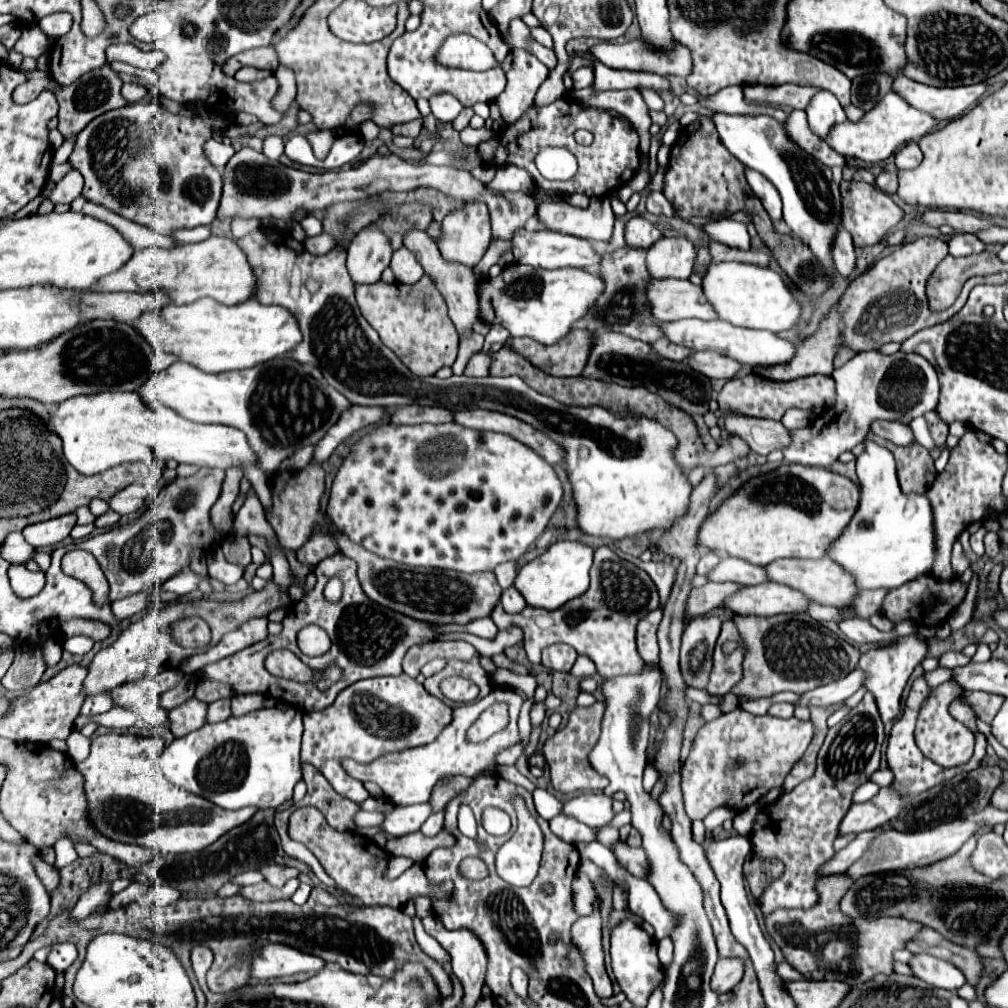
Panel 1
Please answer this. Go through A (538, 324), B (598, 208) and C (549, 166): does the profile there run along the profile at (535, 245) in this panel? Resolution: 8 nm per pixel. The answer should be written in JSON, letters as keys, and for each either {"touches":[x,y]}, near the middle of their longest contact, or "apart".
{"A":{"touches":[542,267]},"B":{"touches":[560,232]},"C":"apart"}

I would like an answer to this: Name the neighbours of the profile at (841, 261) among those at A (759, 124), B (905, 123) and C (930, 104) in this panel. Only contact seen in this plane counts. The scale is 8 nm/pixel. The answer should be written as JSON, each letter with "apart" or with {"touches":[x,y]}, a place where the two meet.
{"A":{"touches":[832,249]},"B":"apart","C":"apart"}

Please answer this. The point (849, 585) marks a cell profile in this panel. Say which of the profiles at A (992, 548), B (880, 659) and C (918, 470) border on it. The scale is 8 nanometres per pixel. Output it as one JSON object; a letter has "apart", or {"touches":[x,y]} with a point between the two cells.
{"A":"apart","B":"apart","C":"apart"}

